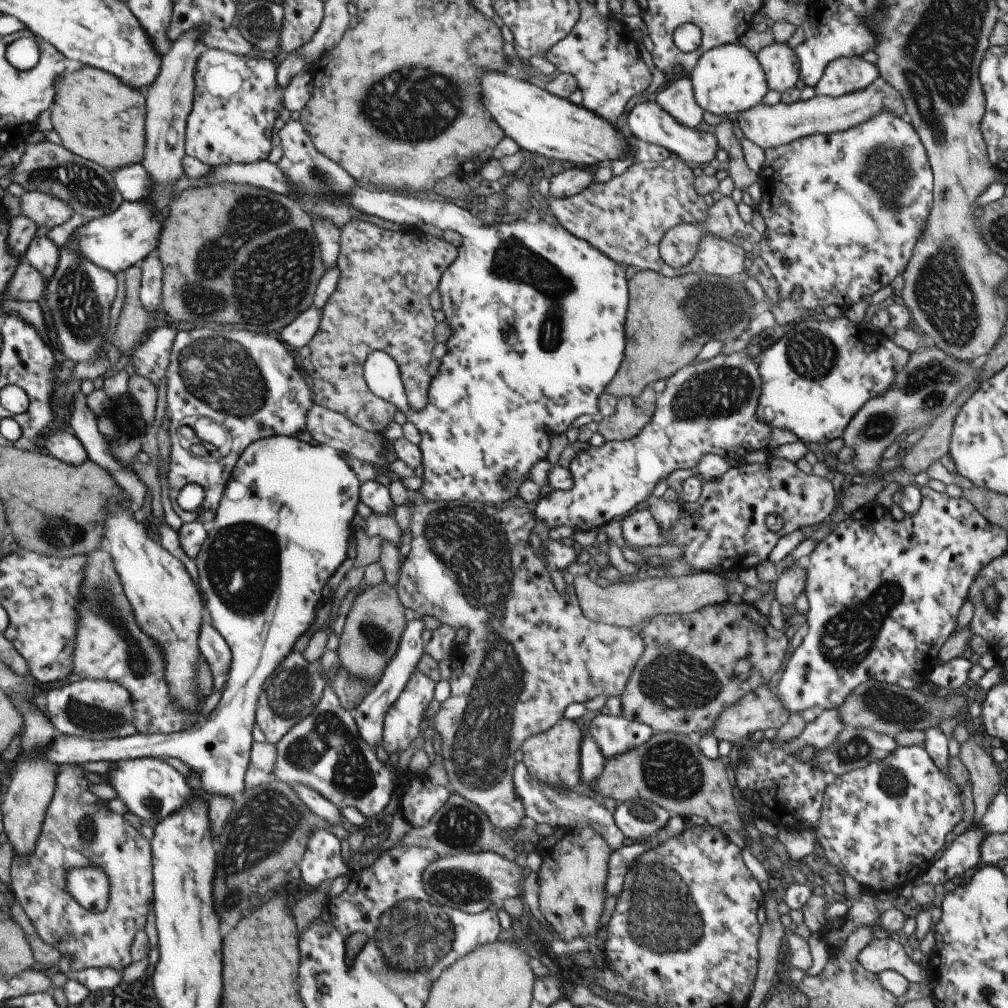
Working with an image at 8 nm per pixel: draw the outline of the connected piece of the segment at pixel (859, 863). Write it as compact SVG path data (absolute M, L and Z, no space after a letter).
M922 746L899 747L884 760L874 760L868 766L831 778L824 790L820 808L820 820L816 826L824 856L810 854L798 862L802 870L815 879L827 877L832 867L850 875L861 889L877 895L895 891L897 894L908 884L928 871L934 859L952 837L952 830L964 817L964 806L960 786L948 778L934 764Z

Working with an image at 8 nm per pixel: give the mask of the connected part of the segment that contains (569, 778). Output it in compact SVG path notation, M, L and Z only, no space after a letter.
M565 715L546 732L532 734L522 744L523 764L526 766L532 780L558 788L558 790L577 790L581 783L580 746L584 733L574 720L569 720Z

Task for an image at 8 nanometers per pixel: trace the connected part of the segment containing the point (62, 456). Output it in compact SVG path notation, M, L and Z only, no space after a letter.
M51 429L40 442L45 452L68 464L82 464L88 459L84 446L72 434Z

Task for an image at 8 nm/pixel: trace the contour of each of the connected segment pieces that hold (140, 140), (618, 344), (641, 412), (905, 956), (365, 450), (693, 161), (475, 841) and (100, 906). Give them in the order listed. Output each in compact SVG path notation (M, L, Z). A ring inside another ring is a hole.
M89 65L70 74L65 71L56 80L56 96L50 109L53 130L69 152L96 162L110 173L144 160L145 98L141 90L122 84L116 76Z
M354 186L348 196L344 198L350 206L354 206L358 212L370 216L377 216L382 220L388 220L404 226L408 226L411 230L417 229L419 225L431 224L438 229L454 230L462 236L461 247L457 252L457 258L453 264L448 266L446 272L441 277L438 290L442 296L442 312L446 316L445 324L452 328L452 336L446 342L448 352L440 360L440 368L438 374L432 378L428 390L428 401L425 408L422 410L412 410L406 391L404 390L404 383L402 383L402 376L396 361L386 352L375 351L368 354L368 358L364 362L363 372L365 382L375 396L391 403L404 416L407 422L411 422L420 432L422 440L418 444L422 454L422 466L424 467L424 475L422 477L422 486L419 489L420 494L424 496L424 500L430 502L451 502L451 501L466 501L482 502L483 504L502 504L512 500L514 496L518 495L518 486L525 482L530 476L530 468L536 462L546 459L546 454L550 450L552 441L550 438L554 434L566 434L570 430L570 426L576 418L583 414L593 415L598 413L598 397L605 392L604 388L608 382L616 376L620 364L624 359L624 324L627 314L627 307L629 304L629 294L626 279L626 266L618 264L616 260L608 258L606 254L593 248L588 242L570 235L564 228L549 220L541 221L539 219L532 219L528 216L520 219L493 219L486 226L472 216L468 210L458 208L456 204L451 201L434 195L420 195L416 196L402 196L394 191L384 192L384 190L366 190L366 188L359 188ZM507 478L506 485L502 484L502 479Z
M649 385L638 398L624 396L618 399L616 412L602 419L598 424L598 432L606 441L624 441L633 438L652 420L656 398L653 385Z
M877 936L860 952L858 962L864 970L880 973L892 970L902 974L909 982L924 983L926 969L914 962L910 950L900 939L892 936Z
M312 402L308 414L306 414L306 430L310 433L313 443L320 445L327 445L334 448L336 451L345 453L361 460L362 463L370 464L373 471L386 470L388 468L388 460L385 456L389 448L389 441L386 440L383 434L376 434L376 432L368 432L356 424L352 424L346 416L338 412L323 408L318 404Z
M655 101L638 103L629 112L627 118L628 127L626 127L626 131L628 133L648 144L656 144L666 148L671 154L682 158L690 166L708 166L712 160L716 159L719 146L714 134L683 126L674 120L674 116L670 116L668 112L659 108Z
M451 792L450 799L440 808L440 811L424 827L413 827L408 834L401 839L403 846L418 846L421 848L432 848L439 857L455 856L463 853L496 852L510 861L521 861L521 858L511 848L499 831L492 826L484 810L458 792Z
M96 866L70 868L66 872L66 888L70 896L85 910L92 913L104 912L110 898L110 882L106 872Z

